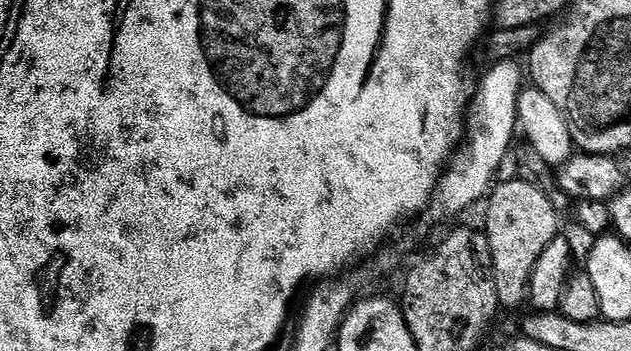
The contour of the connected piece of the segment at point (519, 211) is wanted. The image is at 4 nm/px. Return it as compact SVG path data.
M518 178L498 183L488 197L488 204L483 230L493 256L498 300L504 309L515 308L528 299L532 270L541 252L558 237L561 216L541 190Z

